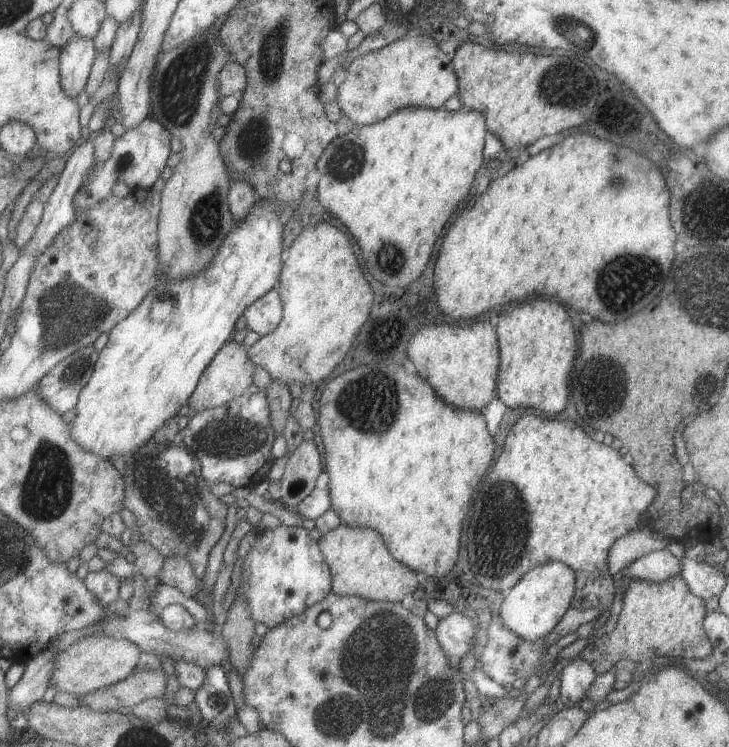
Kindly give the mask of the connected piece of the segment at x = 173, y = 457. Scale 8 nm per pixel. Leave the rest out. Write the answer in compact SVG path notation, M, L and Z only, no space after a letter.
M154 440L124 459L124 504L140 522L142 541L149 542L165 558L172 555L187 557L202 581L209 554L225 532L228 507L211 494L211 484L202 476L201 462L182 442L163 446Z

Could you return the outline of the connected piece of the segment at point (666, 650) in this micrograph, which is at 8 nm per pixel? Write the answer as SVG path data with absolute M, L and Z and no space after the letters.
M680 575L659 583L630 580L623 589L622 601L623 607L615 628L601 638L595 638L578 654L597 675L607 673L622 659L636 664L645 659L677 662L711 655L712 647L702 628L706 614L705 603L691 594Z

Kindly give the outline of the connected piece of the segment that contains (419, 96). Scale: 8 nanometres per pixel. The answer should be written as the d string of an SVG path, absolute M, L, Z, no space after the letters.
M425 33L394 41L389 46L353 59L347 80L337 91L337 101L354 126L387 120L404 107L444 109L447 100L460 95L460 81L454 62L443 54L438 40Z

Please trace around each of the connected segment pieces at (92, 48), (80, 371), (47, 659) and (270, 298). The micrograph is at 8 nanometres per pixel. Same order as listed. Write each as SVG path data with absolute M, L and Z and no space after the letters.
M77 34L70 38L70 41L61 47L62 48L62 87L63 90L71 98L78 98L79 92L85 91L93 66L97 60L98 48L96 47L95 40L91 38L83 38Z
M91 345L64 359L37 386L40 388L41 397L61 415L76 409L83 388L87 387L94 376L99 358L100 353Z
M49 648L27 662L24 675L10 690L8 709L20 711L23 714L36 703L43 701L43 696L47 694L47 688L51 684L52 673L56 668L55 658L56 654Z
M278 287L270 290L259 300L255 300L244 312L251 333L262 336L273 333L283 322L284 316L283 298L279 294Z

